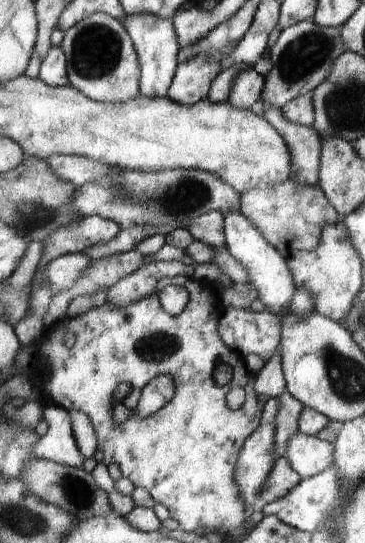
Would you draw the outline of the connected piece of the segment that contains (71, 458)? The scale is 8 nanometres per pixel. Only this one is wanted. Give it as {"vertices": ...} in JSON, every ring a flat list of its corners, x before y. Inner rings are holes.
{"vertices":[[49,403,45,406,44,419,49,430,46,435,40,437,34,450,37,459,82,468,86,457,79,451,75,441,69,411]]}

